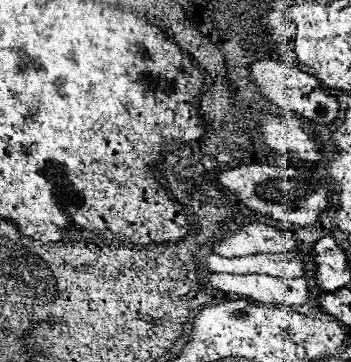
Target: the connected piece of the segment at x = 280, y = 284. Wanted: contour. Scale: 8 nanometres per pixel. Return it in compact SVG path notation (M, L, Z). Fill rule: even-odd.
M209 274L207 284L225 292L225 294L239 294L255 302L263 304L287 304L287 306L297 306L307 300L307 282L303 278L275 278L275 276L263 276L263 274Z

